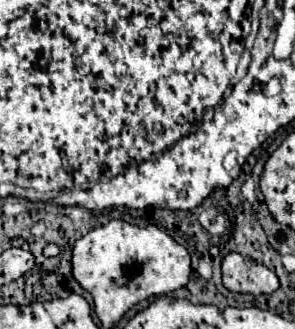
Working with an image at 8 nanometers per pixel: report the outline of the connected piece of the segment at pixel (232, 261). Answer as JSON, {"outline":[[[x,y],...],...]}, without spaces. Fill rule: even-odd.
{"outline":[[[229,252],[221,262],[223,286],[231,292],[271,294],[279,288],[279,278],[267,266],[239,252]]]}

